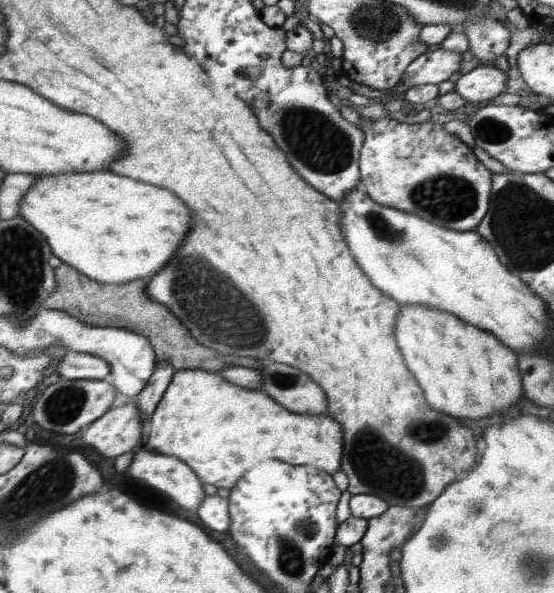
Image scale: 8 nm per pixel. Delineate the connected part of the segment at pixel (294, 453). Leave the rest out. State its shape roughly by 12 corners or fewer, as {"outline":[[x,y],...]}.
{"outline":[[203,369],[147,445],[227,489],[263,459],[341,469],[343,431]]}

